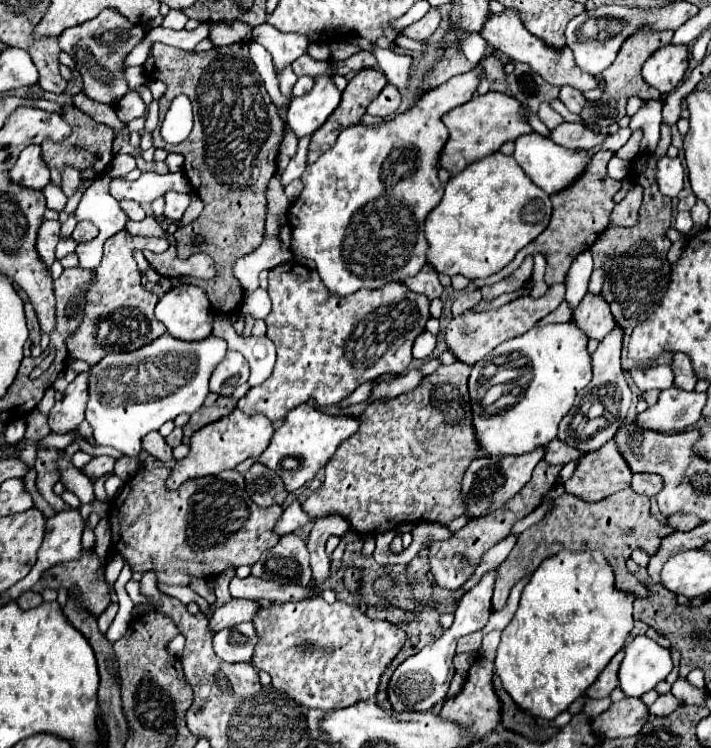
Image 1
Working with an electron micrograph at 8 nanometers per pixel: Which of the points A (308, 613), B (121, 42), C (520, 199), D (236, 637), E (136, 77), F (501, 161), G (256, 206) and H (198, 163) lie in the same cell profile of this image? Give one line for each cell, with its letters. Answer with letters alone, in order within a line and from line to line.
A
B
C F
D
E
G H

